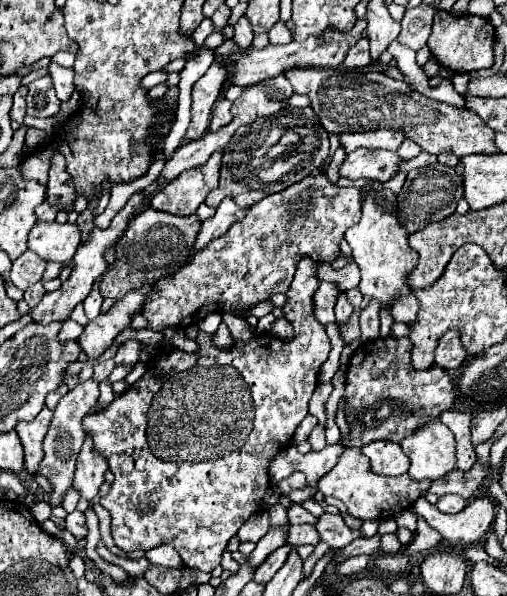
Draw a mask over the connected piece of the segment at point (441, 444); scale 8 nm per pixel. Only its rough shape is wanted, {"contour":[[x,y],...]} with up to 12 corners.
{"contour":[[440,420],[406,436],[414,480],[456,468],[456,442]]}

